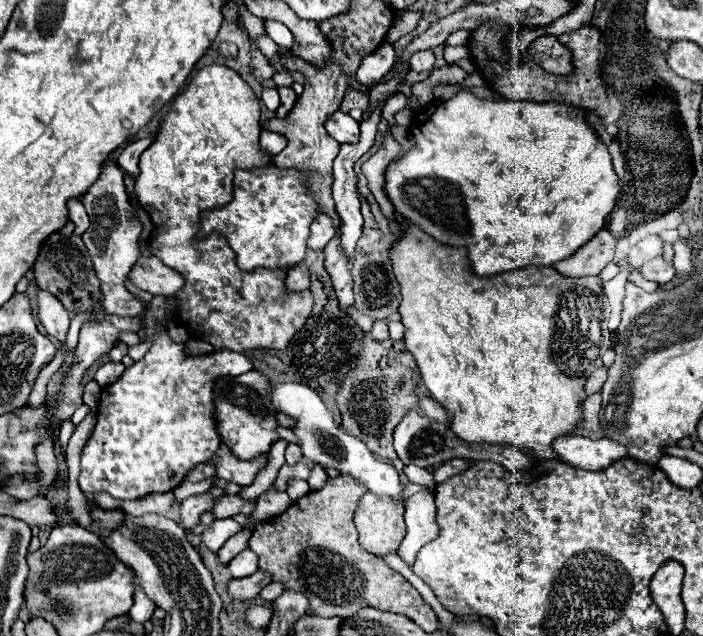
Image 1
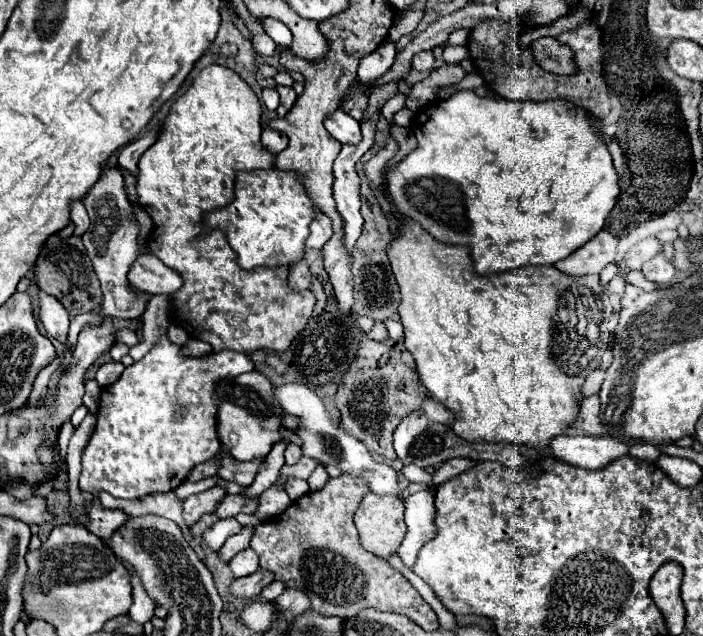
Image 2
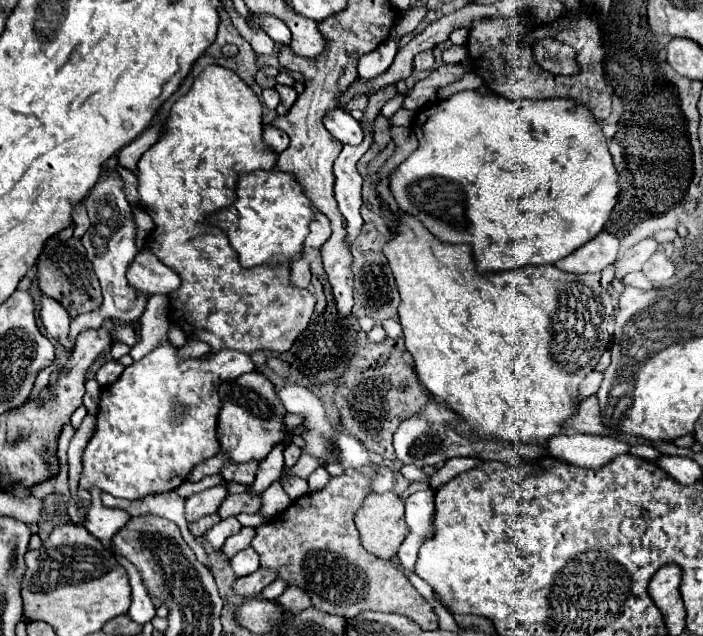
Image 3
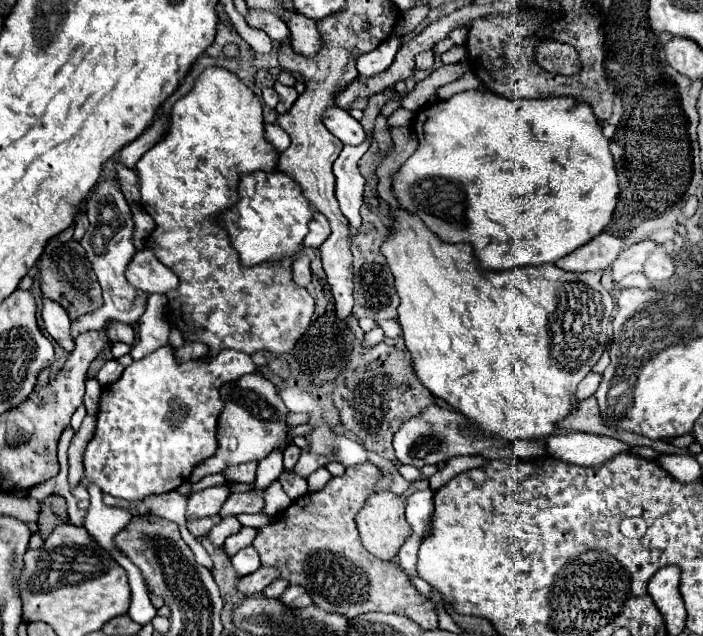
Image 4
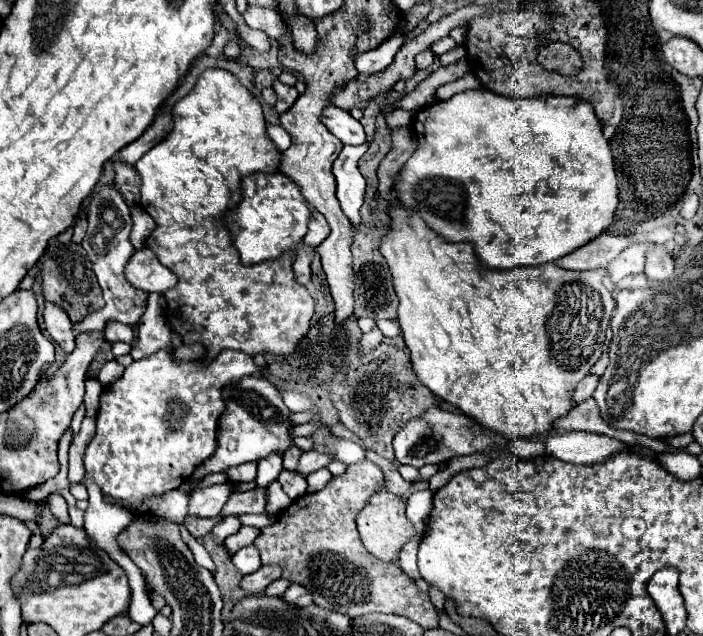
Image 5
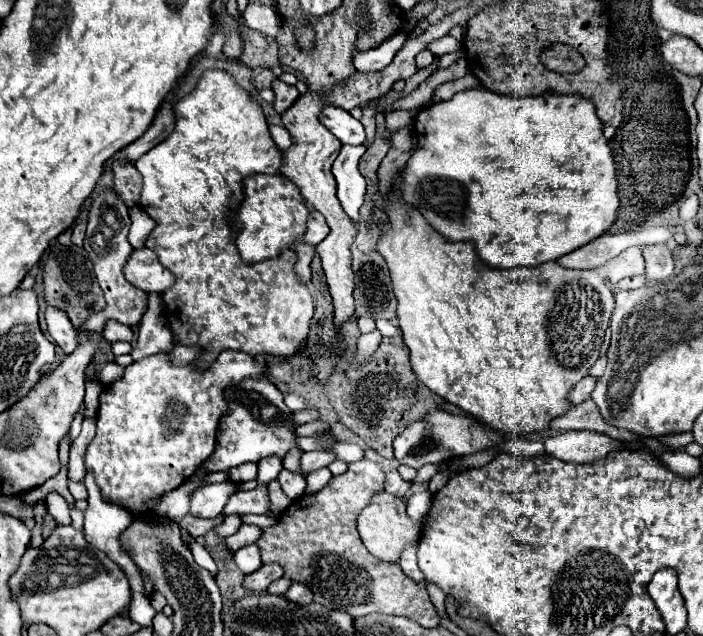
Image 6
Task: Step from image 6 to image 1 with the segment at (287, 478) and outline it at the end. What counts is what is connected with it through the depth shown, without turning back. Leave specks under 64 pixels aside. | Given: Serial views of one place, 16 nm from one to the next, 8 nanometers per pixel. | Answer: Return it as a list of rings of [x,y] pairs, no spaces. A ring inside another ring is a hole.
[[[292,478],[290,482],[288,482],[288,496],[292,498],[292,502],[296,502],[296,500],[300,500],[306,492],[308,492],[310,488],[308,488],[308,484],[306,484],[306,480],[300,480],[300,478]]]

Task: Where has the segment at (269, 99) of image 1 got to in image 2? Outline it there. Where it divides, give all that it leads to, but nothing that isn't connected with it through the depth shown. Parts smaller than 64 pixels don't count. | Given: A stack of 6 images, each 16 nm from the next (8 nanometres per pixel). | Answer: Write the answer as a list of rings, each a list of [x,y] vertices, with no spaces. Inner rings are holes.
[[[264,88],[262,90],[262,102],[266,104],[268,110],[276,110],[280,104],[280,96],[278,96],[276,88]]]

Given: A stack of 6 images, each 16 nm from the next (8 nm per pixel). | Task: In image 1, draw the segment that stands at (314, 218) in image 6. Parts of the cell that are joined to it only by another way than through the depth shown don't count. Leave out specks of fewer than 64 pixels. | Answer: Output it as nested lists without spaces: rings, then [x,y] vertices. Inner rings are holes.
[[[318,214],[316,220],[312,222],[310,226],[312,234],[310,234],[310,240],[308,240],[308,248],[310,250],[324,250],[326,244],[336,236],[336,228],[334,228],[334,222],[328,214]]]

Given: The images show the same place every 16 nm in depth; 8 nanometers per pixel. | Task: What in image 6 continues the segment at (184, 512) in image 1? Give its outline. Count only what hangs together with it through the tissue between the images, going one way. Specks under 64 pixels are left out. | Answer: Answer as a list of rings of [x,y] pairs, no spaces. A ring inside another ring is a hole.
[[[226,480],[222,484],[210,484],[202,486],[192,494],[190,500],[190,514],[198,518],[216,518],[224,504],[228,502],[228,496],[236,492],[236,484]]]

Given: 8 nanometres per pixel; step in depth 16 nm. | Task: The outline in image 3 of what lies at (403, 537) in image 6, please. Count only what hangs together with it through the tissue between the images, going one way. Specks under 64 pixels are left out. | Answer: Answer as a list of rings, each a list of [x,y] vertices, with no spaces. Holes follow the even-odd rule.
[[[368,494],[364,498],[364,504],[356,512],[356,528],[360,532],[360,542],[362,546],[372,552],[378,558],[388,560],[398,552],[398,546],[408,534],[408,526],[404,522],[404,500],[394,494]]]

